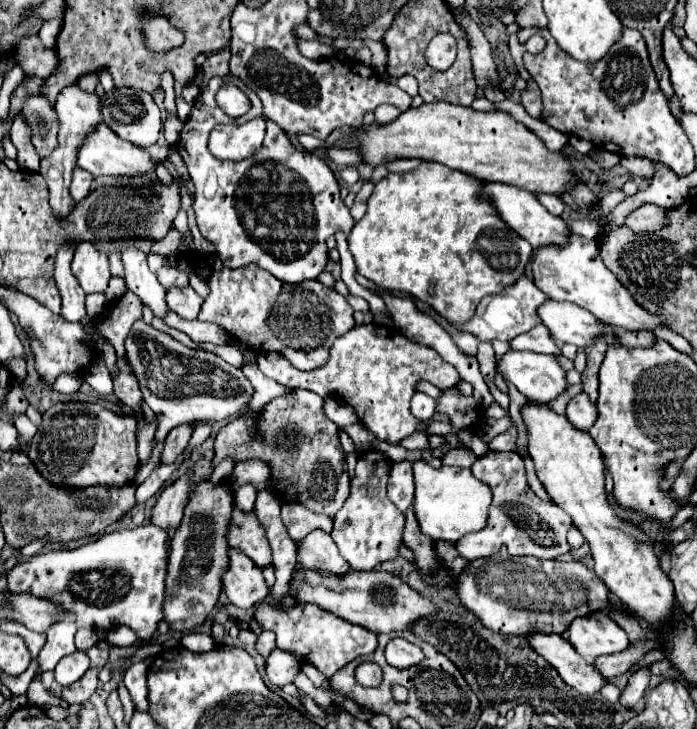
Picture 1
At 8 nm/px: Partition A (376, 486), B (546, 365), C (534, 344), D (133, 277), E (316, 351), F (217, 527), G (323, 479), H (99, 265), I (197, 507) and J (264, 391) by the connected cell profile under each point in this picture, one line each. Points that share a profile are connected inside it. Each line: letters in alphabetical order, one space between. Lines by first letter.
A
B
C
D
E
F I
G
H
J

